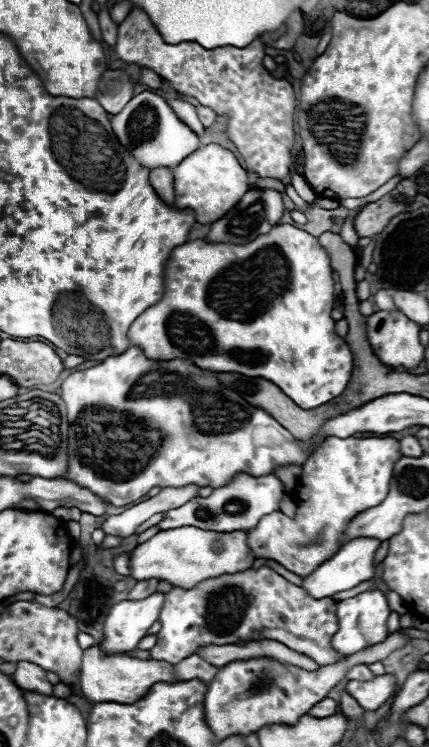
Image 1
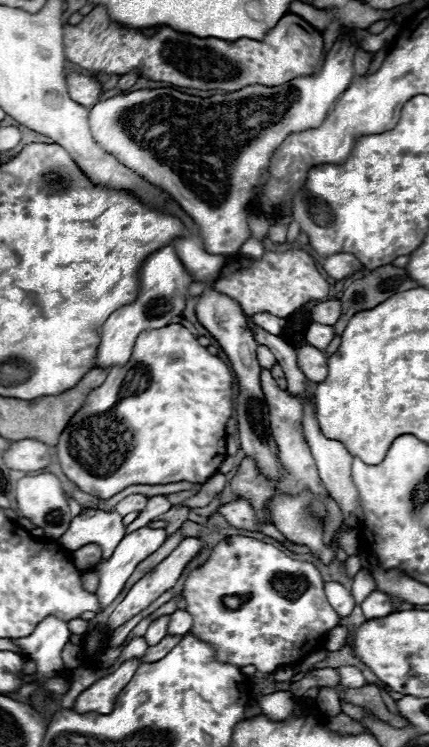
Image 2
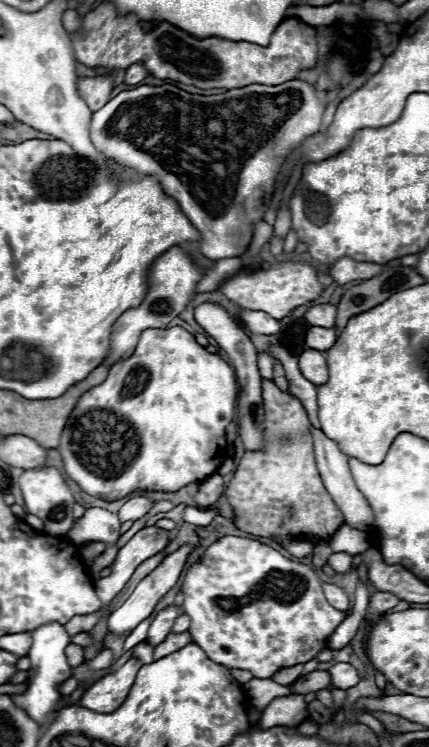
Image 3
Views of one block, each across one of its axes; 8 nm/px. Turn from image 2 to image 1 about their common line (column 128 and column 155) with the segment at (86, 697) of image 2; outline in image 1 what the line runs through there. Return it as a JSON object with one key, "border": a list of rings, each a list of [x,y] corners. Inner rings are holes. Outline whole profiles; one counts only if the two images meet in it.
{"border":[[[94,644],[82,652],[82,666],[80,666],[80,688],[82,694],[92,702],[118,702],[118,704],[132,704],[140,700],[154,682],[174,682],[174,670],[164,660],[140,660],[126,654],[104,654],[100,644]]]}

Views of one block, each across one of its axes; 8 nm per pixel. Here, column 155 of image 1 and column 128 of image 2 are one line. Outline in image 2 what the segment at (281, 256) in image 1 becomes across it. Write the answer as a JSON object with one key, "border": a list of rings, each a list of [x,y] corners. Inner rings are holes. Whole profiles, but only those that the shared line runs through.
{"border":[[[174,246],[160,248],[158,252],[150,254],[146,258],[146,264],[142,264],[140,272],[140,294],[134,304],[122,306],[118,312],[114,312],[104,328],[102,328],[102,344],[98,348],[96,366],[110,368],[110,366],[122,366],[126,360],[130,360],[132,348],[136,344],[136,338],[144,330],[158,330],[170,324],[172,318],[180,316],[184,310],[184,304],[188,300],[188,288],[194,282],[190,272],[184,268],[182,260],[178,258]]]}

